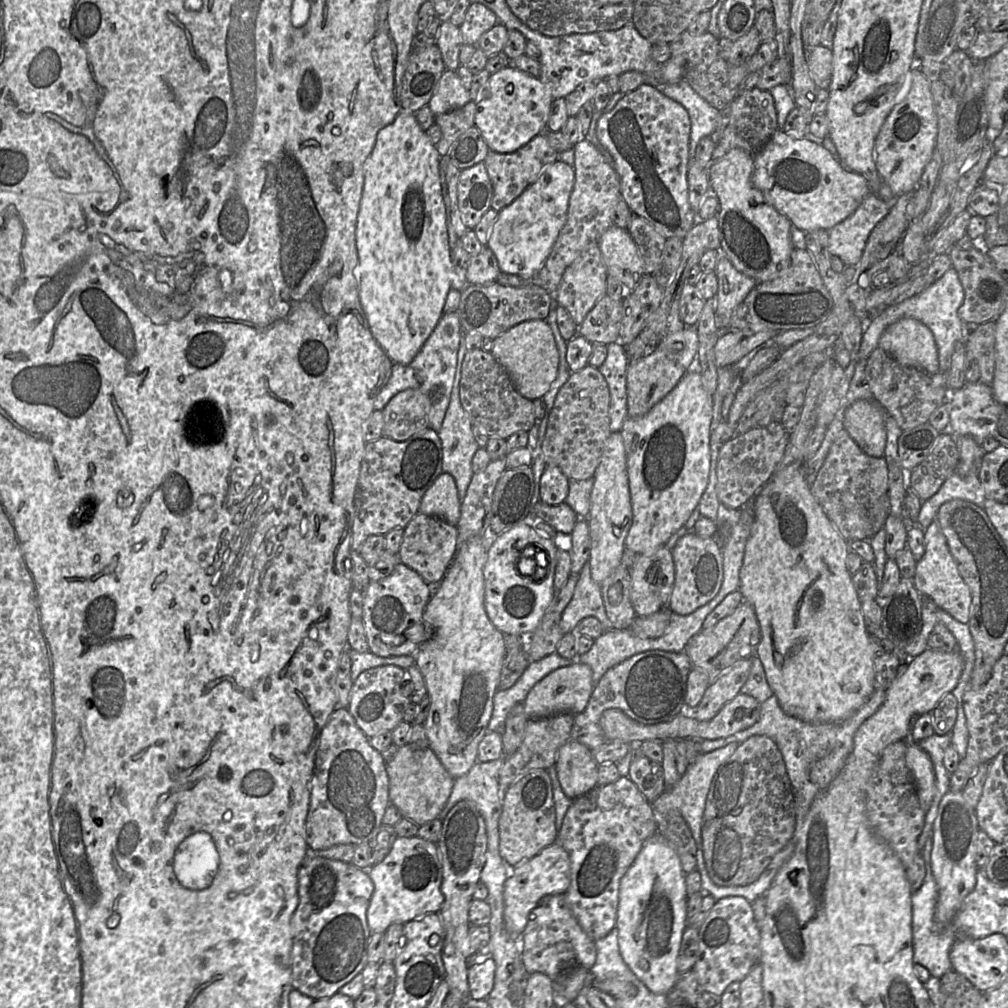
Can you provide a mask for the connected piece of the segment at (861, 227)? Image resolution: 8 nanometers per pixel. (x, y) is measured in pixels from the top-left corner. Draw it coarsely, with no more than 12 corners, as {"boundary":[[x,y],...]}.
{"boundary":[[870,192],[829,229],[830,254],[857,265],[891,204]]}

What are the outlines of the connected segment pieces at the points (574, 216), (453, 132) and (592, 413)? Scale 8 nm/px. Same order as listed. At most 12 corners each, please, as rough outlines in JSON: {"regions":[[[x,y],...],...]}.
{"regions":[[[585,139],[573,146],[567,220],[532,279],[499,284],[555,293],[567,267],[614,225],[614,167]],[[475,102],[435,116],[447,157],[452,144],[474,125]],[[591,365],[560,388],[540,446],[587,480],[610,431],[610,393]]]}

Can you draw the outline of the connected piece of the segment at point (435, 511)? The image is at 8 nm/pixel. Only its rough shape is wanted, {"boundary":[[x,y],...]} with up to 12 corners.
{"boundary":[[439,474],[419,512],[457,526],[461,500],[453,476]]}

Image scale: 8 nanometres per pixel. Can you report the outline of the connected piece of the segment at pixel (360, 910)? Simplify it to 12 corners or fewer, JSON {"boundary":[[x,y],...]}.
{"boundary":[[306,857],[292,986],[331,997],[368,964],[368,870]]}

